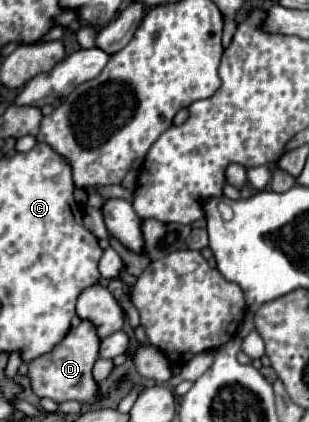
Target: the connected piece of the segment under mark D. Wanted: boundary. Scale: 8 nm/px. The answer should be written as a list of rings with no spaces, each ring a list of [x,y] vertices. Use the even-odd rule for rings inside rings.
[[[81,321],[81,325],[77,329],[71,329],[69,335],[59,345],[55,345],[49,353],[29,363],[29,379],[33,393],[37,397],[49,397],[57,403],[73,401],[73,399],[91,401],[97,391],[97,383],[91,377],[91,367],[97,357],[99,357],[97,331],[89,321]]]

